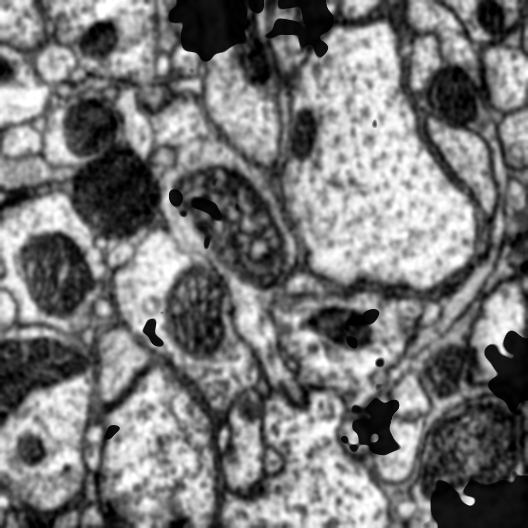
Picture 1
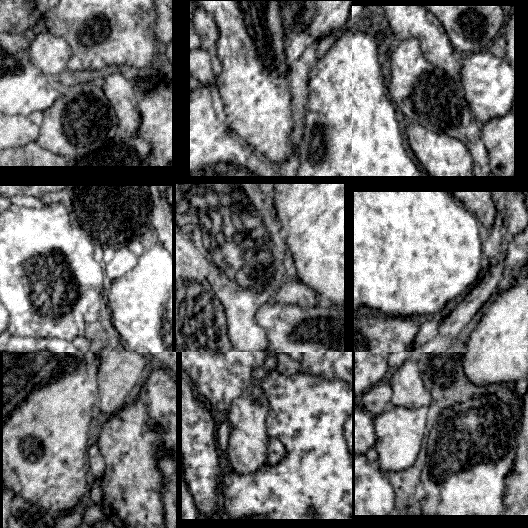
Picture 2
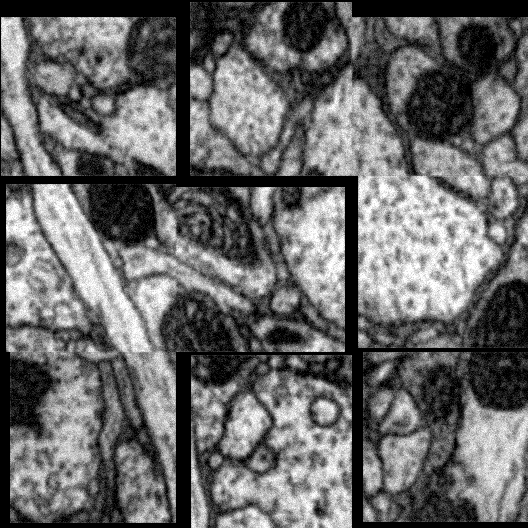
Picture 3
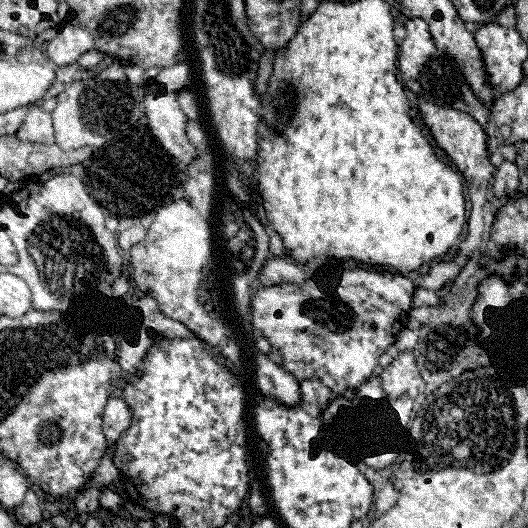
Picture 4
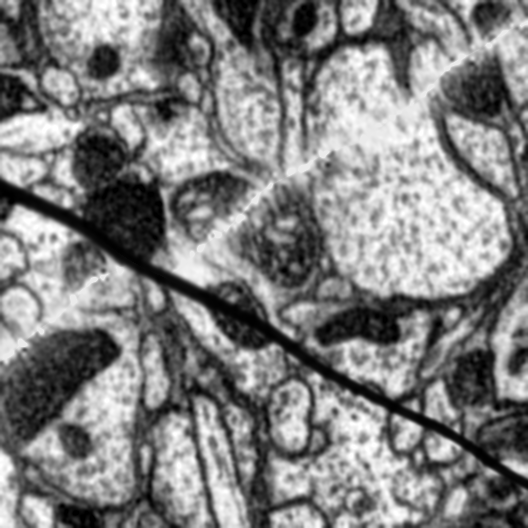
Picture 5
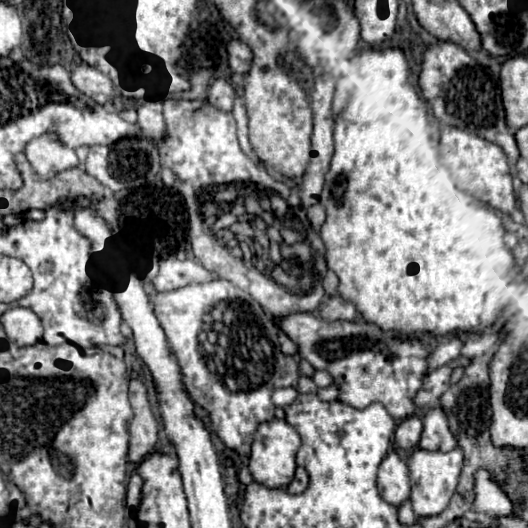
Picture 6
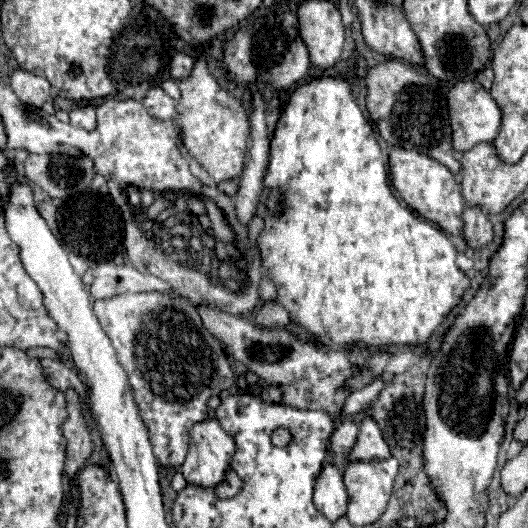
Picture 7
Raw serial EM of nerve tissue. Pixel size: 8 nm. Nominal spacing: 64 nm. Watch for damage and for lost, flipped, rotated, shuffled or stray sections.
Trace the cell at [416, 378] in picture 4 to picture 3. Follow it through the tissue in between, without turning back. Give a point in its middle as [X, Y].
[403, 419]

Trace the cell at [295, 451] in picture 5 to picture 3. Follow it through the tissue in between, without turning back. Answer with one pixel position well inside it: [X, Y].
[247, 422]

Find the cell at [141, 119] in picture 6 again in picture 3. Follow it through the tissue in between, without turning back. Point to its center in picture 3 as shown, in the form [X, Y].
[102, 105]

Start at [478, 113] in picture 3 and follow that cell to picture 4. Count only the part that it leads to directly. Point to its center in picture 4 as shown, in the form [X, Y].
[505, 50]

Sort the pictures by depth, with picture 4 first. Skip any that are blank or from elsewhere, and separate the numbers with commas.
4, 1, 2, 5, 6, 7, 3

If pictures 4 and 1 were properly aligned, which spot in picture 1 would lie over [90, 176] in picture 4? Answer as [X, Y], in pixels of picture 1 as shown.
[77, 193]

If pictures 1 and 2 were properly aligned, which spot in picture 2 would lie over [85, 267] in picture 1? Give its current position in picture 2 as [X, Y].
[80, 277]

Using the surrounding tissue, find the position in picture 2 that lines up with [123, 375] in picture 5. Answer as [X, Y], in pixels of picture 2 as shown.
[77, 387]

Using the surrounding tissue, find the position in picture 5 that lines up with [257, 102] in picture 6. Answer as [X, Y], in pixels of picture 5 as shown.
[225, 95]

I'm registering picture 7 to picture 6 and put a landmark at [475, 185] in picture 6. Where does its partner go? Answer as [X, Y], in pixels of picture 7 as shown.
[426, 205]

